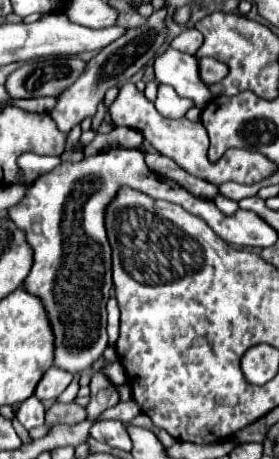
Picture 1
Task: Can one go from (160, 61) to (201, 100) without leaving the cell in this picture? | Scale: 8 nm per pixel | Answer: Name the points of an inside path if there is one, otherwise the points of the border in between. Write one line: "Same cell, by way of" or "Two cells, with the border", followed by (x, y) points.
Same cell, by way of (182, 83)

